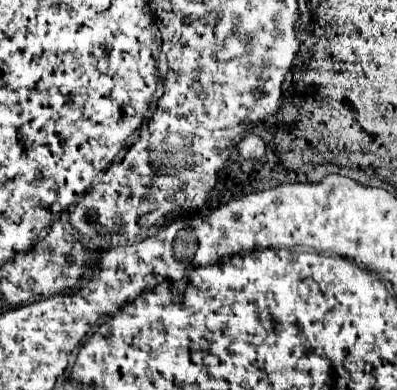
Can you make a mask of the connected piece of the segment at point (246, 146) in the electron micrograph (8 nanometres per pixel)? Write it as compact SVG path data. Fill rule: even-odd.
M245 136L237 142L237 152L245 160L255 160L265 154L265 142L259 136Z

